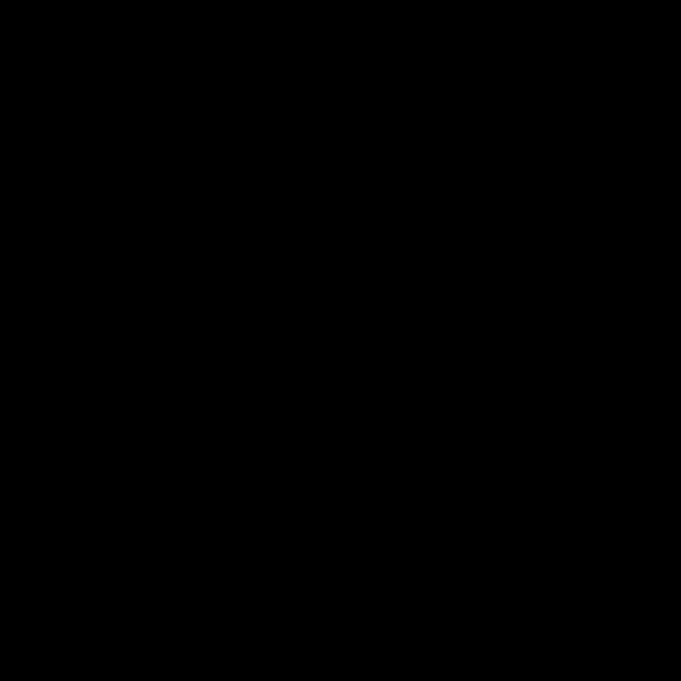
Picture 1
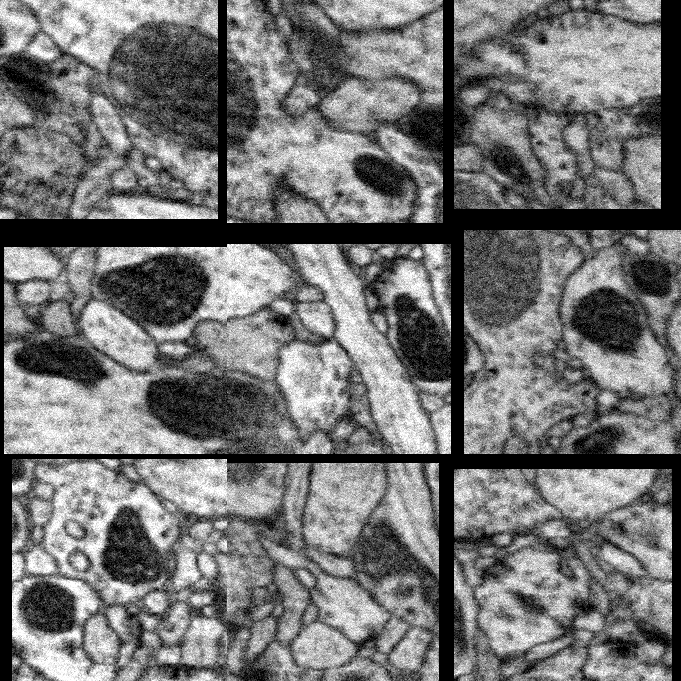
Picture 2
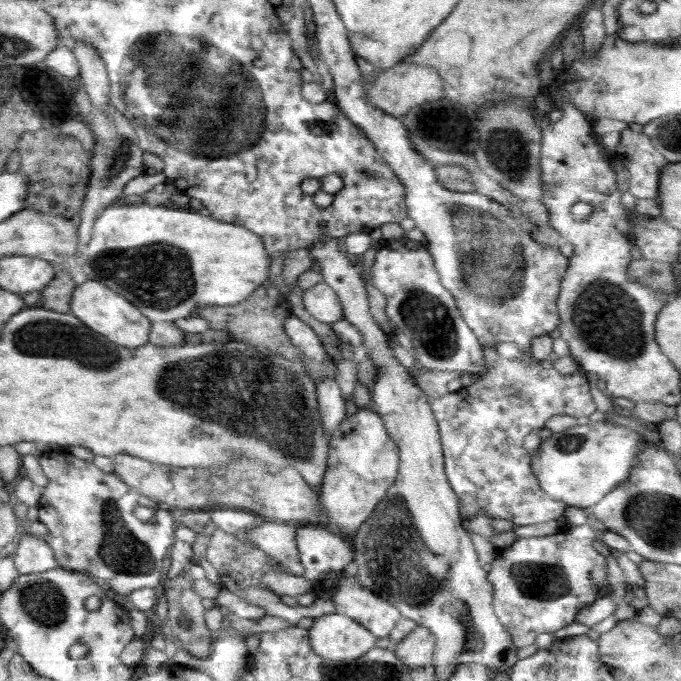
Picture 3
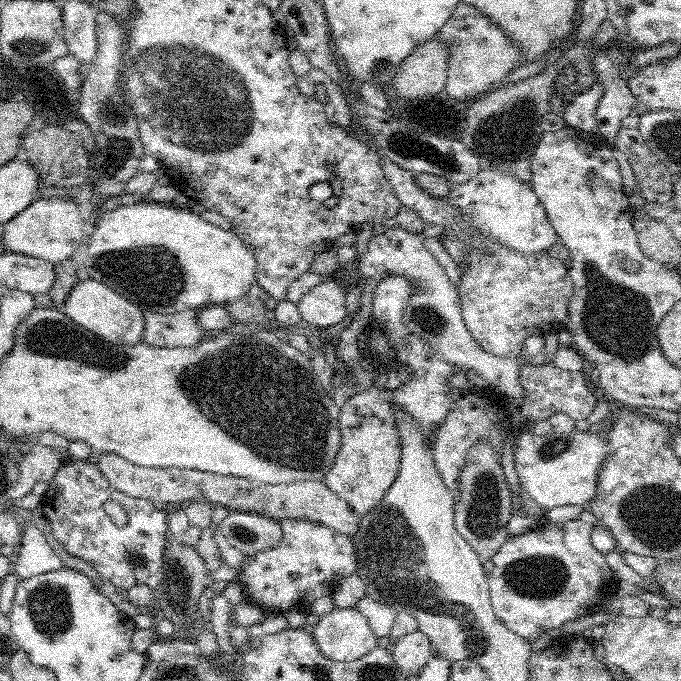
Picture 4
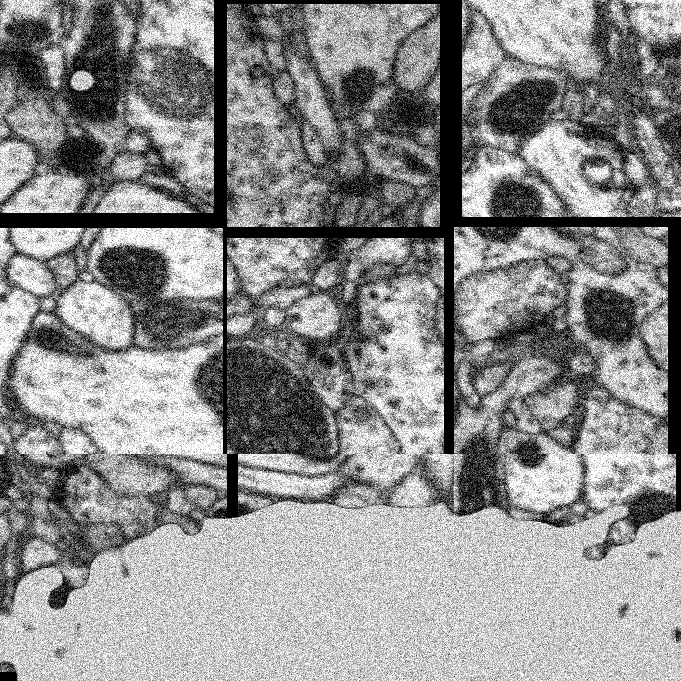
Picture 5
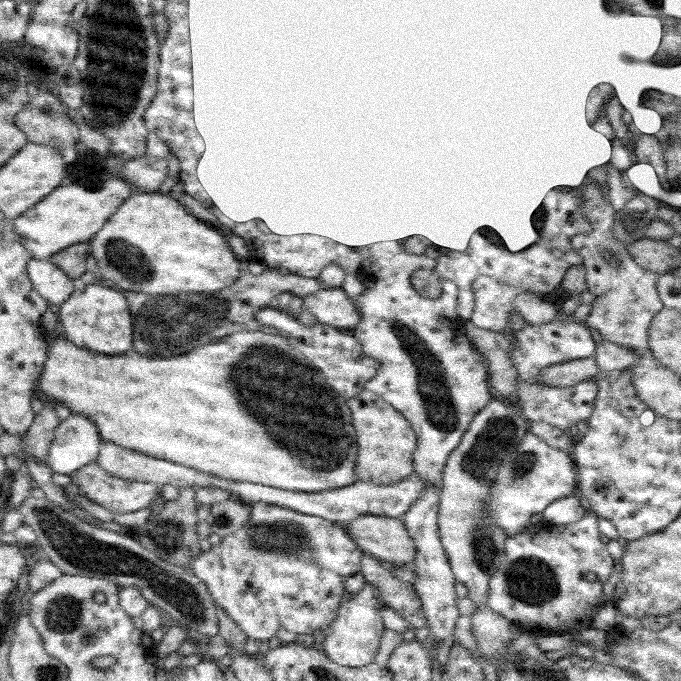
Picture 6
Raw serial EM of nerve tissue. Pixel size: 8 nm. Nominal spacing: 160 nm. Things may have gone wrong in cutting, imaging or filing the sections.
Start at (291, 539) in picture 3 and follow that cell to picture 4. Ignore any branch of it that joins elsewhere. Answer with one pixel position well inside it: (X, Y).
(250, 533)

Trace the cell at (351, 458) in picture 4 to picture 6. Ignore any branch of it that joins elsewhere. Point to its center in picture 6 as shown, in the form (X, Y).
(386, 443)

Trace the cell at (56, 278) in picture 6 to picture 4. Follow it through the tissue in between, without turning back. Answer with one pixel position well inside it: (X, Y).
(31, 275)

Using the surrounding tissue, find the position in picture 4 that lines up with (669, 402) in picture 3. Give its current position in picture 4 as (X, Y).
(669, 402)

